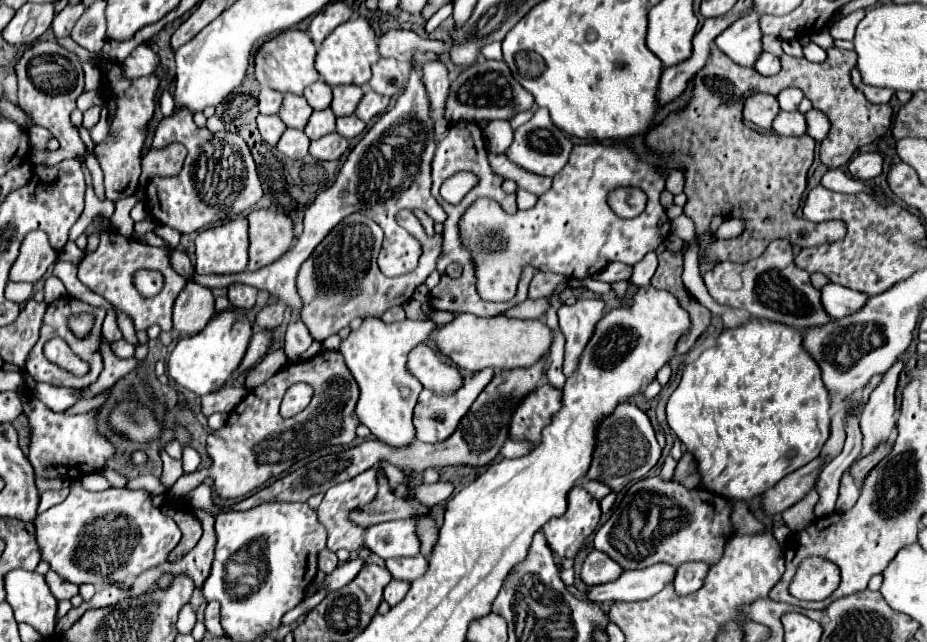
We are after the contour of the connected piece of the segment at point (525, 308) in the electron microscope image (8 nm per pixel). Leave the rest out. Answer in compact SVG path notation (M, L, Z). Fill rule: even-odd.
M545 297L543 299L525 299L523 303L509 309L505 315L513 315L517 319L539 319L547 311L547 307L549 307L549 301Z

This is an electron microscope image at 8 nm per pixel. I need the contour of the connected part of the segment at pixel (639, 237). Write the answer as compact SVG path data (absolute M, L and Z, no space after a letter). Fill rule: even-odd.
M620 141L613 145L589 142L573 147L569 163L553 177L551 189L539 197L533 209L517 211L515 215L509 215L495 201L477 199L461 219L461 239L463 239L463 245L473 253L477 261L479 295L487 301L511 301L513 293L517 291L521 269L525 265L533 265L537 271L551 271L551 273L561 273L567 277L585 279L585 277L593 277L607 263L613 263L613 261L619 261L625 265L639 263L649 251L655 251L671 233L671 221L663 205L659 203L659 195L663 189L665 189L665 175L653 165L641 163L633 147L627 142ZM623 185L635 185L647 193L645 211L633 219L619 219L605 201L611 189L623 187ZM491 233L495 233L497 237L501 235L507 247L503 251L495 251L487 255L485 237L489 237Z

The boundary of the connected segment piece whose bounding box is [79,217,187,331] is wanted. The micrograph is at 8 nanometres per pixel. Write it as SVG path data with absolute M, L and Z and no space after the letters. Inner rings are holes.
M95 217L91 221L91 225L85 229L85 235L89 237L95 231L99 231L99 247L97 247L97 251L93 255L87 255L81 261L81 265L79 265L79 279L81 279L81 283L87 285L97 295L105 297L117 309L121 309L127 315L131 315L137 331L145 331L151 325L159 325L163 331L171 331L173 329L173 321L171 321L173 303L175 303L175 297L181 293L181 289L187 285L187 279L181 277L179 273L175 273L175 269L169 263L169 257L165 255L165 249L149 247L149 245L143 245L143 243L133 241L129 237L123 237L121 233L115 233L115 229L105 227L101 223L101 217ZM139 269L161 271L161 275L165 279L161 293L157 293L155 297L143 297L135 289L133 273L139 271Z

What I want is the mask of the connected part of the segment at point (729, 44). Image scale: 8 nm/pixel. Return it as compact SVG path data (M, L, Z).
M747 15L739 17L715 39L715 45L735 63L743 67L753 67L753 63L763 51L759 21Z

